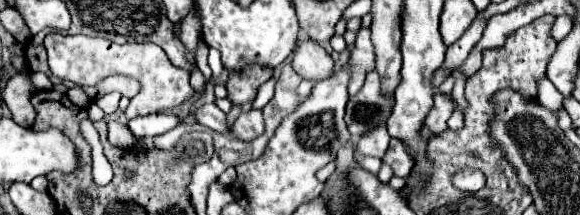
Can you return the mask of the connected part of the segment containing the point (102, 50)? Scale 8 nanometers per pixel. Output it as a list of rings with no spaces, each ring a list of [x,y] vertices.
[[[50,32],[44,38],[44,46],[48,50],[48,66],[54,76],[64,82],[72,82],[76,86],[92,86],[92,82],[100,82],[102,78],[114,74],[126,74],[140,82],[140,92],[130,100],[126,108],[126,118],[158,114],[170,108],[176,108],[194,96],[194,90],[188,84],[190,74],[182,68],[176,68],[168,58],[166,52],[152,44],[116,44],[104,38],[90,38],[90,36],[64,36],[58,32]]]

